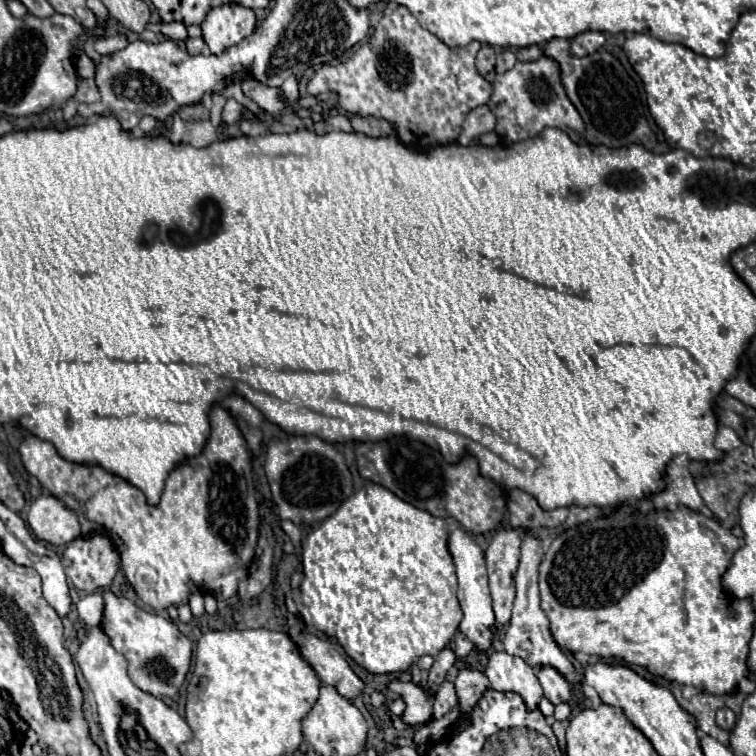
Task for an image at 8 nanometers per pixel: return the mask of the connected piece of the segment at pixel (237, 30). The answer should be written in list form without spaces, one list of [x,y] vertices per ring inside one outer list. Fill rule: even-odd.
[[[220,5],[212,9],[202,23],[202,37],[212,53],[222,53],[224,49],[240,43],[256,27],[256,15],[248,7],[240,5]]]

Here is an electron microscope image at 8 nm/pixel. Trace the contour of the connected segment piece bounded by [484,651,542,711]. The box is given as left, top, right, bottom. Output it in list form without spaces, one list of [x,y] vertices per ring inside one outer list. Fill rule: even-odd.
[[[494,651],[486,665],[486,677],[490,679],[492,689],[496,691],[514,691],[518,693],[528,711],[538,709],[540,705],[540,683],[536,681],[536,673],[530,665],[526,665],[520,657],[512,657],[504,651]]]

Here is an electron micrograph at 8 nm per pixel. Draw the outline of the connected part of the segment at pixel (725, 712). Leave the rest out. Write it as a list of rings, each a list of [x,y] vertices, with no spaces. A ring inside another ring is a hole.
[[[728,707],[718,709],[718,711],[716,711],[716,723],[718,723],[718,727],[722,727],[722,729],[726,729],[726,731],[732,731],[732,725],[736,723],[734,711],[728,709]]]

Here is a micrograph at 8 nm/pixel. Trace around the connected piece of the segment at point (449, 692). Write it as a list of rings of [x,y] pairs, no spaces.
[[[444,681],[436,693],[436,701],[434,701],[434,719],[444,717],[448,711],[452,711],[456,707],[458,699],[456,699],[456,691],[454,691],[454,683]]]

